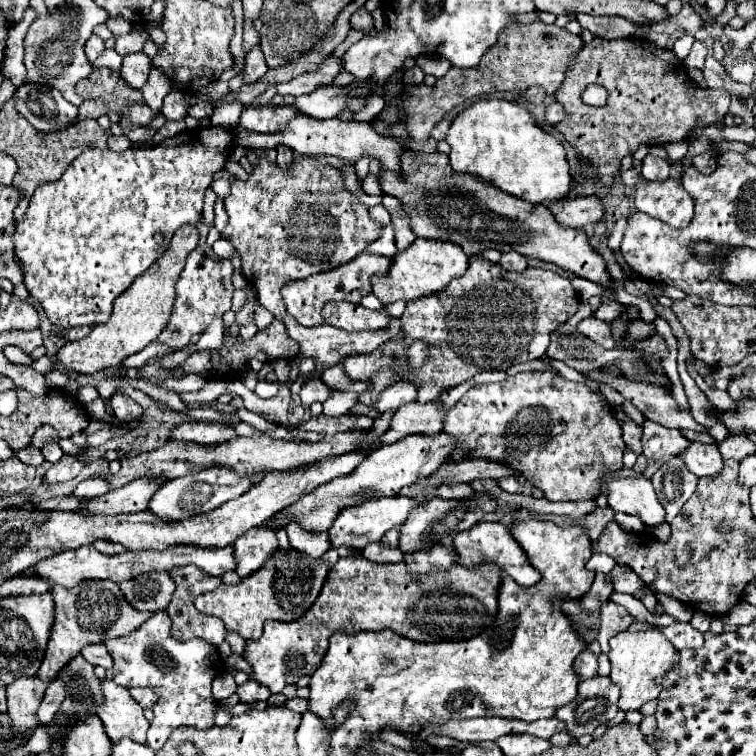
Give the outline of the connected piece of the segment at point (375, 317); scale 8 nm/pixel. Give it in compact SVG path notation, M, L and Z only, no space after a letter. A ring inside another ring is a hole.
M348 301L328 303L322 315L328 325L348 332L378 330L383 328L390 319L384 307L378 311L372 311L362 305L350 305Z

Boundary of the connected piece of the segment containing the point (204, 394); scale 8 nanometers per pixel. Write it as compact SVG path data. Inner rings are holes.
M208 379L206 385L198 391L190 391L182 395L184 403L212 403L222 393L226 393L226 383L222 379Z

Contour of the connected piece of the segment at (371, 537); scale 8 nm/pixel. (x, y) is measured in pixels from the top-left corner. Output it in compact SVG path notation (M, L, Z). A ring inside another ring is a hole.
M390 497L390 499L366 501L358 509L344 509L338 515L338 521L334 521L334 525L330 527L330 533L328 533L330 543L332 543L332 547L346 545L346 547L354 547L354 549L364 549L368 543L380 541L386 531L402 525L408 519L408 513L420 505L424 505L424 501L416 501L412 497Z

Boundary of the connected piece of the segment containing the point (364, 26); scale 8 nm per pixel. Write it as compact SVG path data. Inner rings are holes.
M362 7L358 9L352 17L350 17L350 27L352 29L358 29L358 31L370 31L372 29L372 15Z

